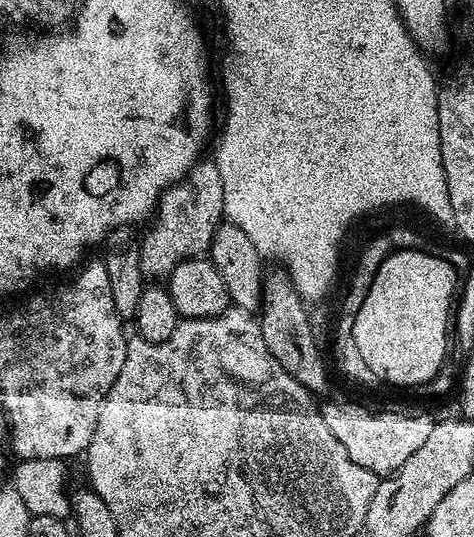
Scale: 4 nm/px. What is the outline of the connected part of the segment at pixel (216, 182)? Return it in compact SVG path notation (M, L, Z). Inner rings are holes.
M202 158L184 179L168 187L157 202L155 218L148 224L149 232L139 239L142 275L149 281L165 281L183 260L204 256L224 214L223 177L219 177L212 158Z

